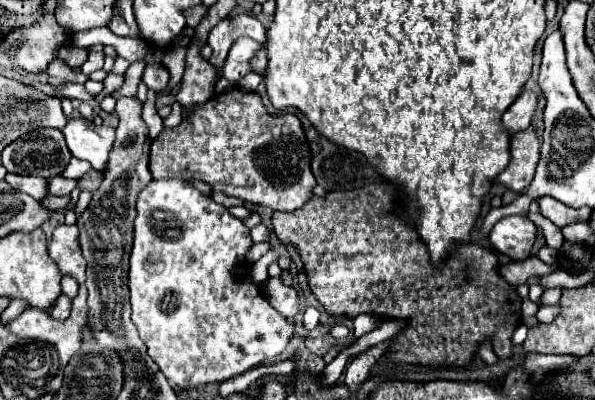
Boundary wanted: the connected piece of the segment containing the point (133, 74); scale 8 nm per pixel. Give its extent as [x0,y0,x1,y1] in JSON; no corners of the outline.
[114,61,146,99]

